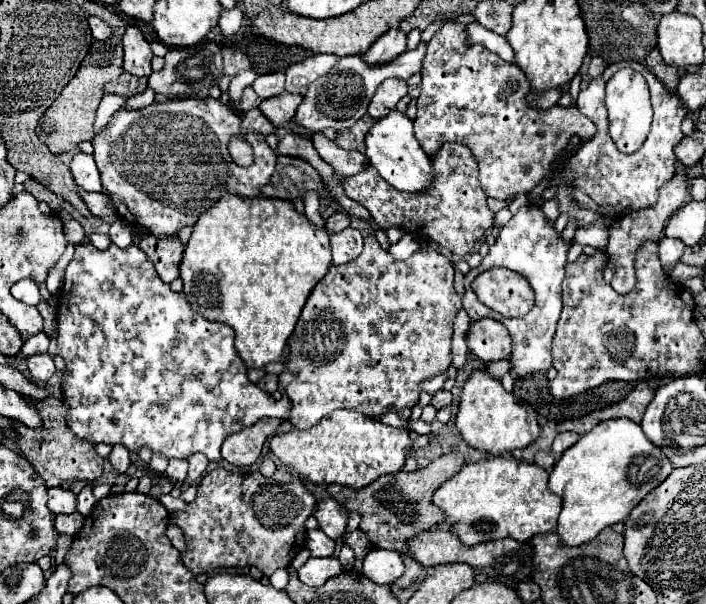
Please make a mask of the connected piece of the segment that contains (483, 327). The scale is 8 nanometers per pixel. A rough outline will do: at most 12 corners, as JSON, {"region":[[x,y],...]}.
{"region":[[474,320],[468,350],[482,362],[508,358],[510,334],[498,320]]}

